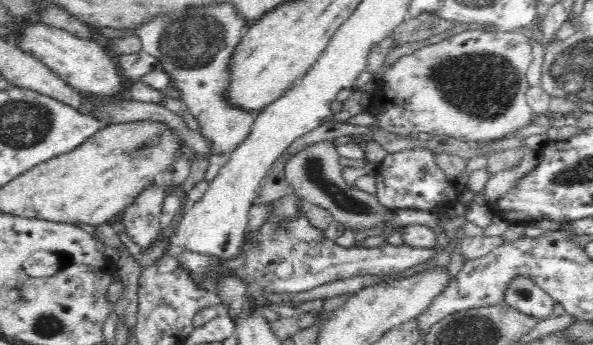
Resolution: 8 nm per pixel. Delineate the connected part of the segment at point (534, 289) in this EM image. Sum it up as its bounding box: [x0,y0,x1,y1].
[504,276,555,321]

